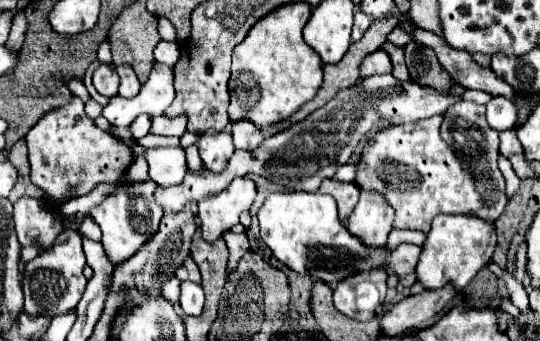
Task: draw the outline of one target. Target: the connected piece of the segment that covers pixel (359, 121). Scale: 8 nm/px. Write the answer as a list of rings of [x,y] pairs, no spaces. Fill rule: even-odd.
[[[376,75],[360,79],[354,87],[340,91],[324,107],[310,113],[308,119],[302,119],[300,123],[294,123],[292,127],[264,139],[260,147],[256,147],[256,151],[234,151],[234,155],[228,161],[228,167],[222,173],[202,171],[198,149],[196,145],[190,145],[186,149],[188,173],[184,183],[174,187],[158,187],[156,199],[166,213],[180,211],[186,205],[186,201],[196,203],[208,195],[216,195],[224,191],[234,177],[244,175],[260,175],[270,181],[278,181],[290,191],[318,191],[322,179],[326,179],[326,175],[332,177],[336,169],[350,159],[354,147],[374,129],[374,125],[378,125],[378,121],[390,121],[392,125],[400,125],[440,115],[452,103],[458,103],[464,91],[466,87],[454,83],[448,93],[438,93],[432,91],[432,87],[398,81],[394,79],[394,75]]]

